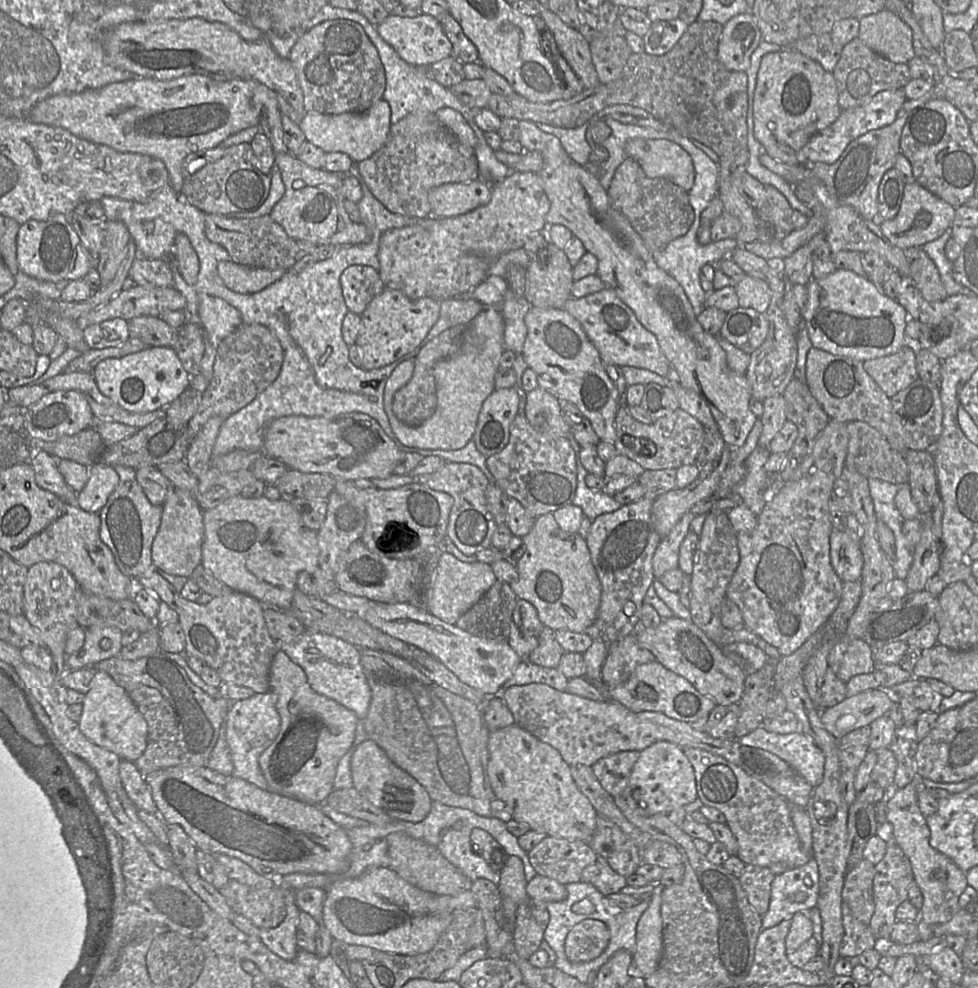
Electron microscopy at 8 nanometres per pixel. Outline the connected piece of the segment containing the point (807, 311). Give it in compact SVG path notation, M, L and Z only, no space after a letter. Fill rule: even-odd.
M837 269L822 279L812 279L807 285L808 300L803 310L804 326L812 347L860 362L897 353L905 344L905 327L909 316L897 299L888 298L872 281L851 270Z

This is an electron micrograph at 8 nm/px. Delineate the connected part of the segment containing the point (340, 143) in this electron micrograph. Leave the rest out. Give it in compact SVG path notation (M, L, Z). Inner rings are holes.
M380 99L364 112L327 114L307 111L299 126L306 140L321 148L325 153L343 152L357 163L369 158L385 144L391 127L390 115L388 102Z

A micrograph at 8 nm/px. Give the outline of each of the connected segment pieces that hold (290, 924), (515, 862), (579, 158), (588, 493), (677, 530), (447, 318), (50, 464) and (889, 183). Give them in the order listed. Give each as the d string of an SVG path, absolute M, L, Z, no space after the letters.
M292 905L285 920L277 927L259 931L259 937L269 950L288 961L295 959L299 952L296 935L300 912L296 905Z
M508 856L500 871L498 889L501 895L519 906L530 900L526 891L527 882L522 861L516 856Z
M588 123L569 129L537 124L543 131L557 137L566 153L580 166L585 166L589 160L592 148L586 140Z
M576 457L576 465L577 488L572 505L579 506L583 514L592 521L597 516L616 511L622 506L602 489L591 489L586 484L585 478L588 471L582 465L580 458Z
M691 510L684 514L670 533L660 540L652 559L654 579L659 579L665 572L677 568L680 546L689 532L694 516Z
M472 298L441 301L437 322L423 342L416 348L422 348L431 339L453 326L469 324L484 308L483 304Z
M35 450L29 460L39 487L63 501L78 506L77 493L65 482L57 468L57 459L43 450Z
M893 167L882 177L878 194L878 220L893 219L899 212L905 182L902 173Z

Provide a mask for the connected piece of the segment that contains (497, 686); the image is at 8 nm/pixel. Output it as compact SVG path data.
M370 601L362 612L348 614L355 614L382 632L426 651L441 661L460 681L480 690L487 697L498 695L503 684L523 661L508 642L496 642L472 635L456 624L446 623L409 602Z

